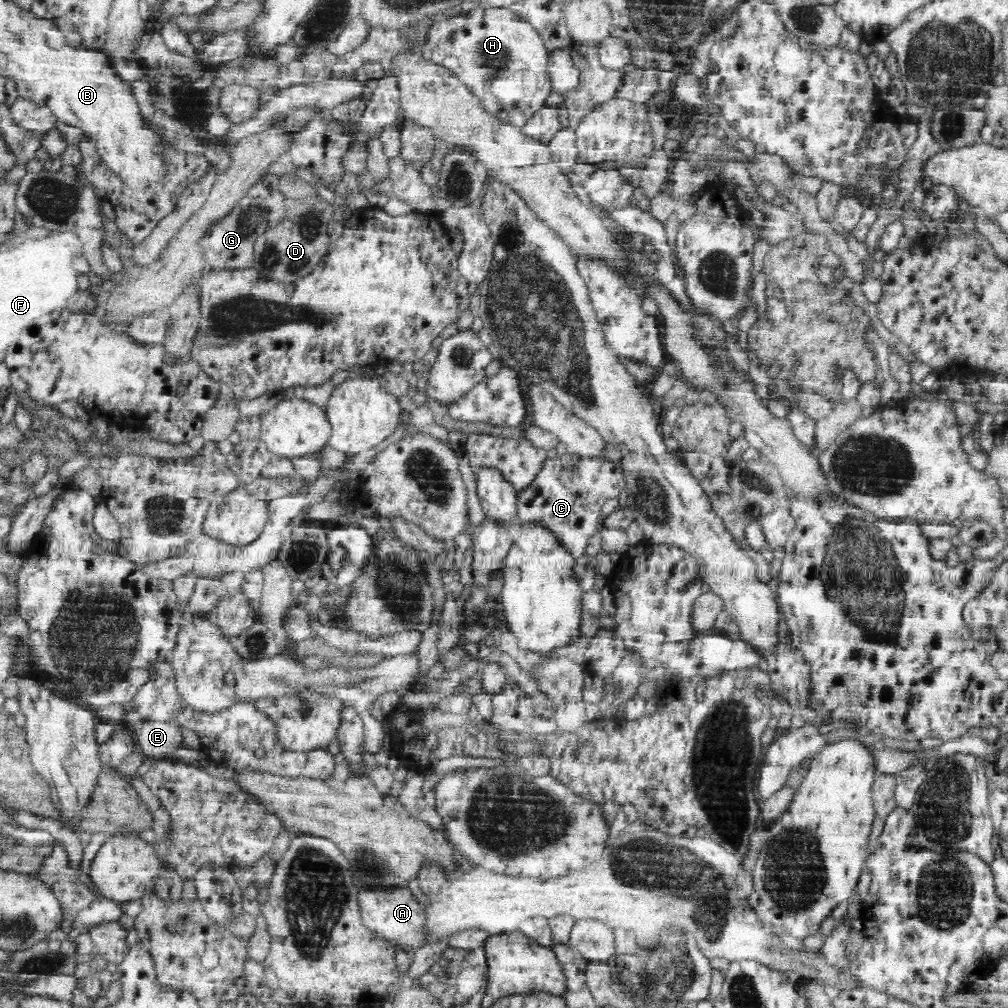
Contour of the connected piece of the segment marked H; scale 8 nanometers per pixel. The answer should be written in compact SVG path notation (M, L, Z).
M482 4L465 13L442 16L428 30L428 38L419 52L426 60L447 68L452 75L457 76L471 93L478 96L487 112L517 127L524 126L532 114L547 106L547 100L552 94L548 70L550 52L534 24L519 18L510 7Z

